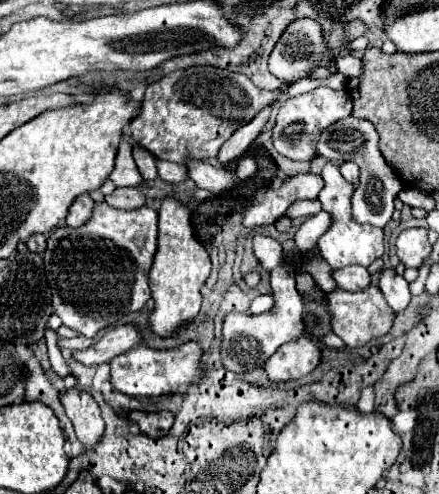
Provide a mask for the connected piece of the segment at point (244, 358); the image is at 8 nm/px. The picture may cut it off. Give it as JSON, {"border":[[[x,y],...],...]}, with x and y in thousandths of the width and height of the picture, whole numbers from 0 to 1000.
{"border":[[[636,536],[617,549],[617,577],[626,621],[599,638],[558,638],[558,634],[522,634],[508,658],[508,735],[517,747],[535,755],[567,755],[595,743],[645,694],[677,686],[699,674],[690,654],[690,613],[672,585],[672,549],[654,536]]]}

